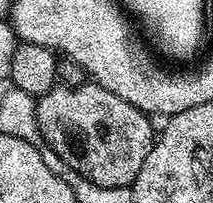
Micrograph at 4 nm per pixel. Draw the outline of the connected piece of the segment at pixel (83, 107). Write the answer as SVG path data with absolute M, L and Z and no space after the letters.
M91 81L77 87L51 87L36 99L36 120L50 149L70 169L94 181L94 185L107 187L132 186L154 138L153 120L149 116Z

